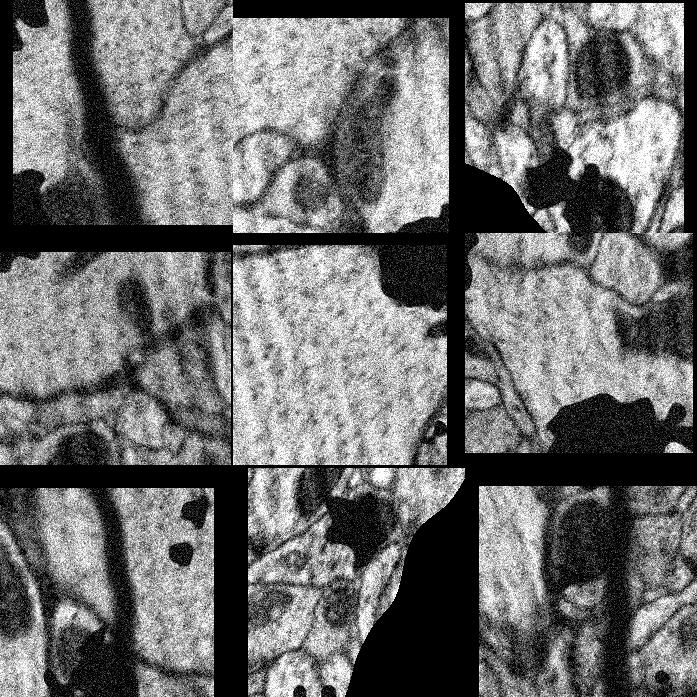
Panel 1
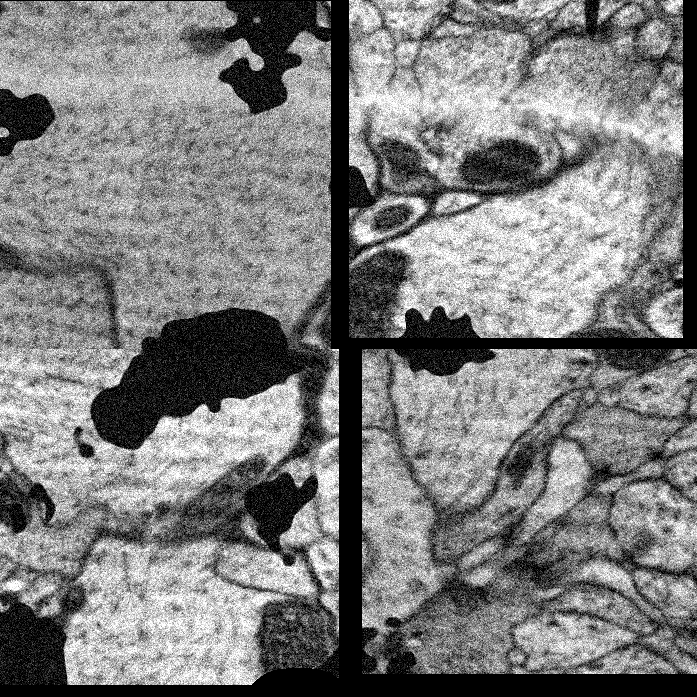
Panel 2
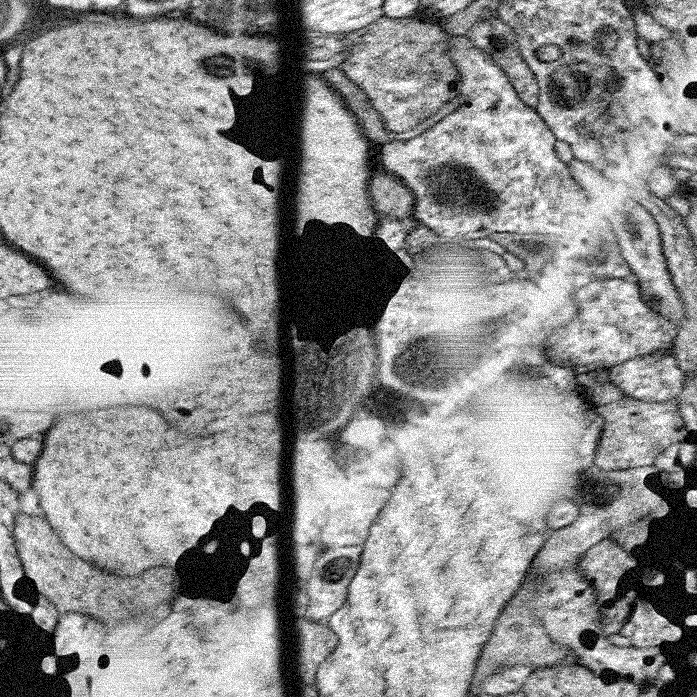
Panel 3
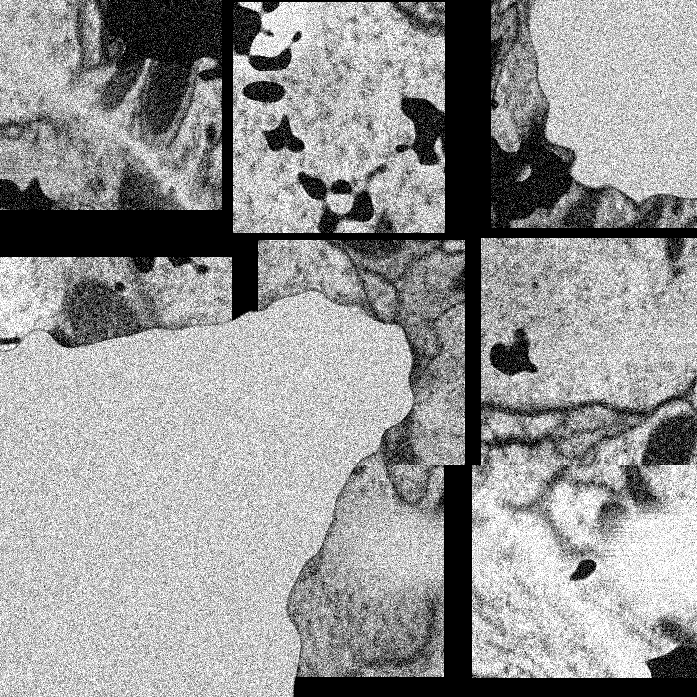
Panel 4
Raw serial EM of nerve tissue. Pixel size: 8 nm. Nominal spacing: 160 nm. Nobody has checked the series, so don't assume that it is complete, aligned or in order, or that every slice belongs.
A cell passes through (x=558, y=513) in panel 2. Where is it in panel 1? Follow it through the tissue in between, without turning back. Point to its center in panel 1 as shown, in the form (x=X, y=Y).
(x=472, y=395)

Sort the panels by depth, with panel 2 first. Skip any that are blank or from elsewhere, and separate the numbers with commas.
2, 1, 4, 3

